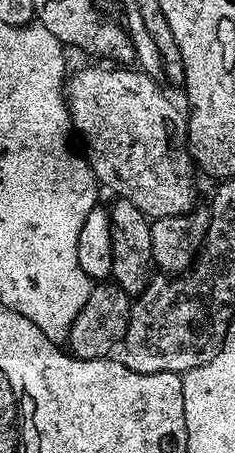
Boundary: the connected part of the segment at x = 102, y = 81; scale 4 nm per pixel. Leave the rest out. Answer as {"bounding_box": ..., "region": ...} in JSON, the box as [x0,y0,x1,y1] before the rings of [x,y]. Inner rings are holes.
{"bounding_box":[64,65,198,221],"region":[[[102,65],[106,67],[82,67],[78,72],[71,74],[65,80],[64,90],[66,92],[66,106],[70,109],[70,122],[73,130],[82,134],[82,139],[86,142],[87,151],[84,151],[84,158],[94,171],[94,177],[103,188],[111,191],[111,196],[119,199],[132,201],[140,213],[144,213],[146,218],[153,221],[160,217],[172,217],[173,215],[186,215],[189,211],[195,210],[198,199],[198,187],[194,184],[196,176],[196,164],[190,158],[188,147],[188,119],[185,114],[178,112],[178,107],[162,92],[163,84],[153,75],[144,74],[141,69],[127,69],[122,65]]]}

